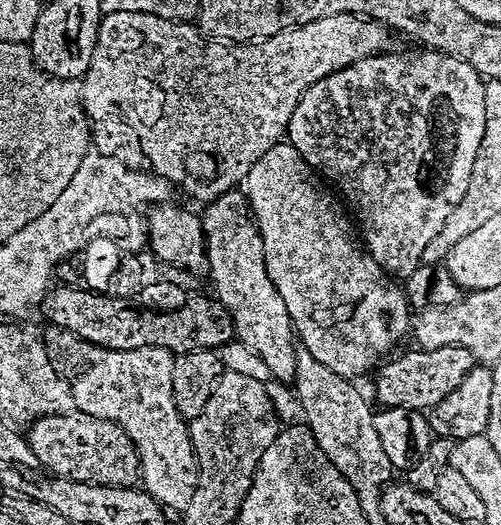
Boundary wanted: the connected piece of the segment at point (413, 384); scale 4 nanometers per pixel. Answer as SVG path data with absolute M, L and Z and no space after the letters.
M440 347L430 351L412 350L403 352L398 359L390 358L385 361L390 363L382 362L376 368L377 399L382 408L406 407L416 411L431 409L439 401L443 401L447 393L452 393L459 381L463 381L469 370L475 366L472 353L462 347Z

